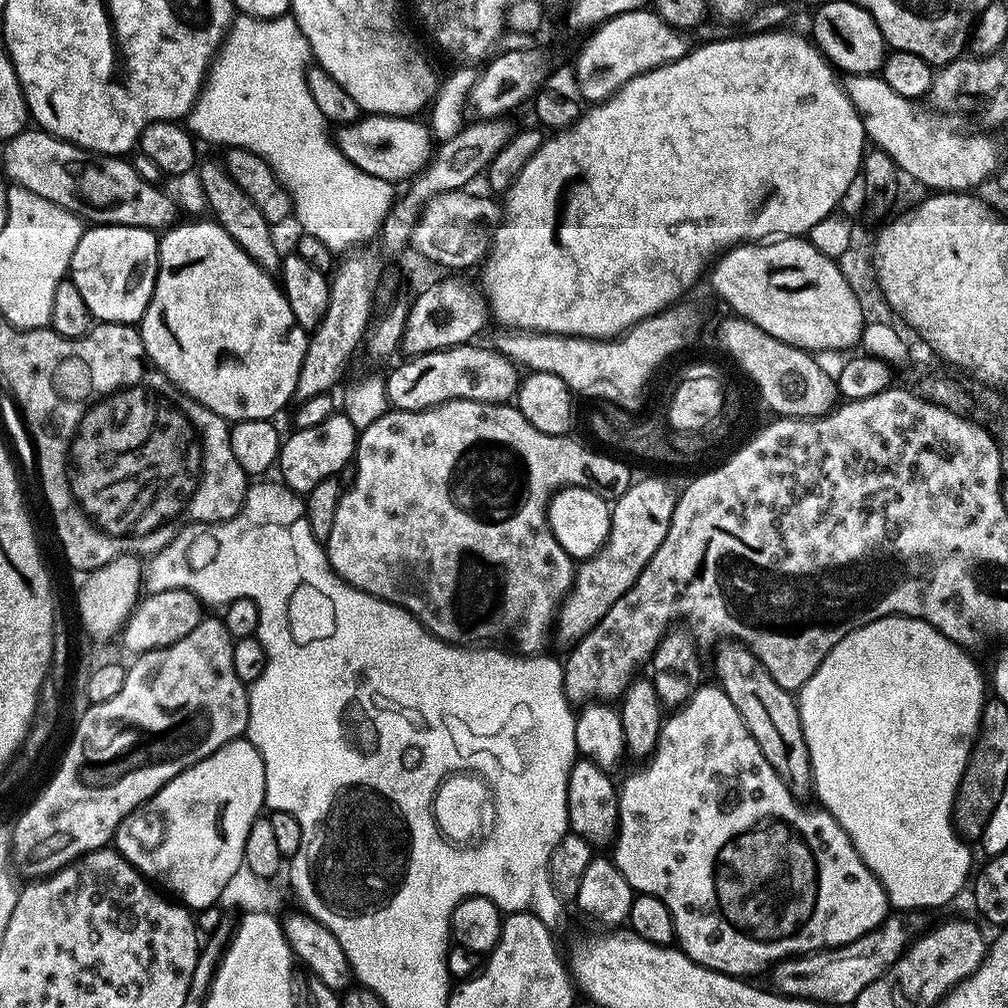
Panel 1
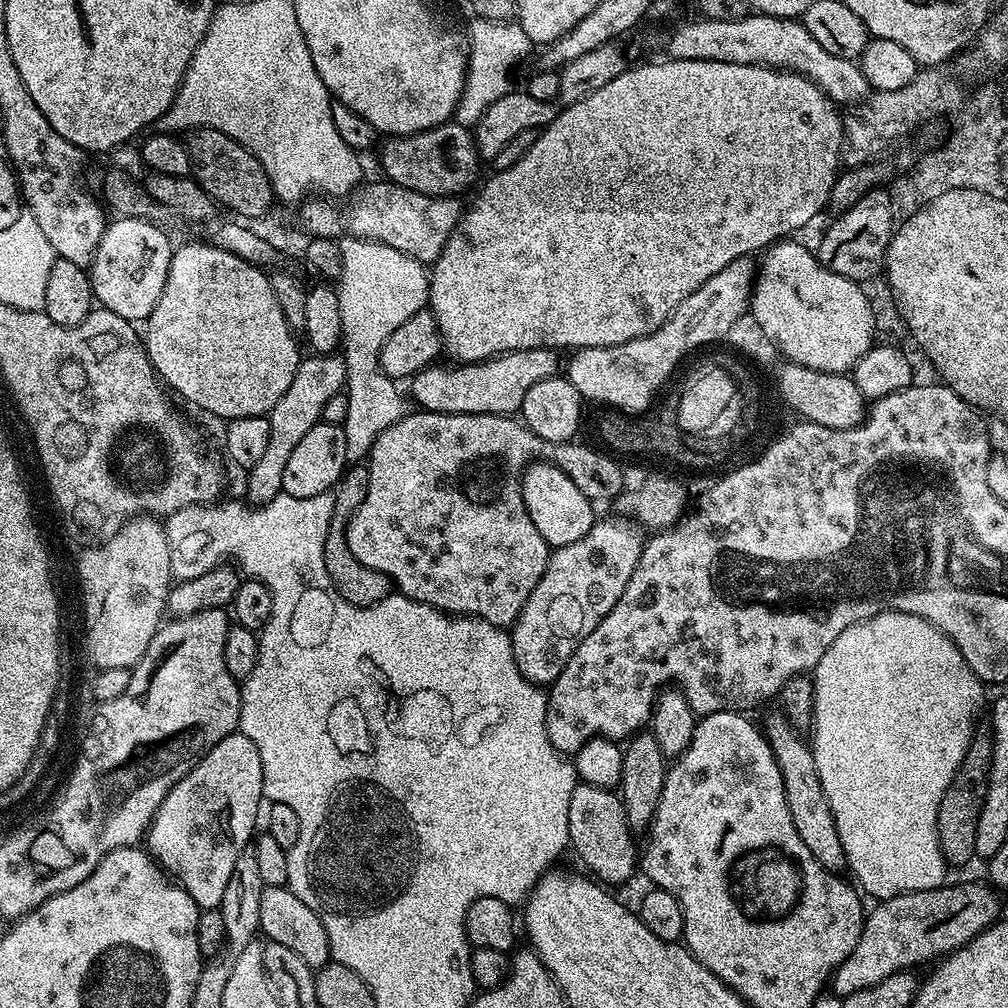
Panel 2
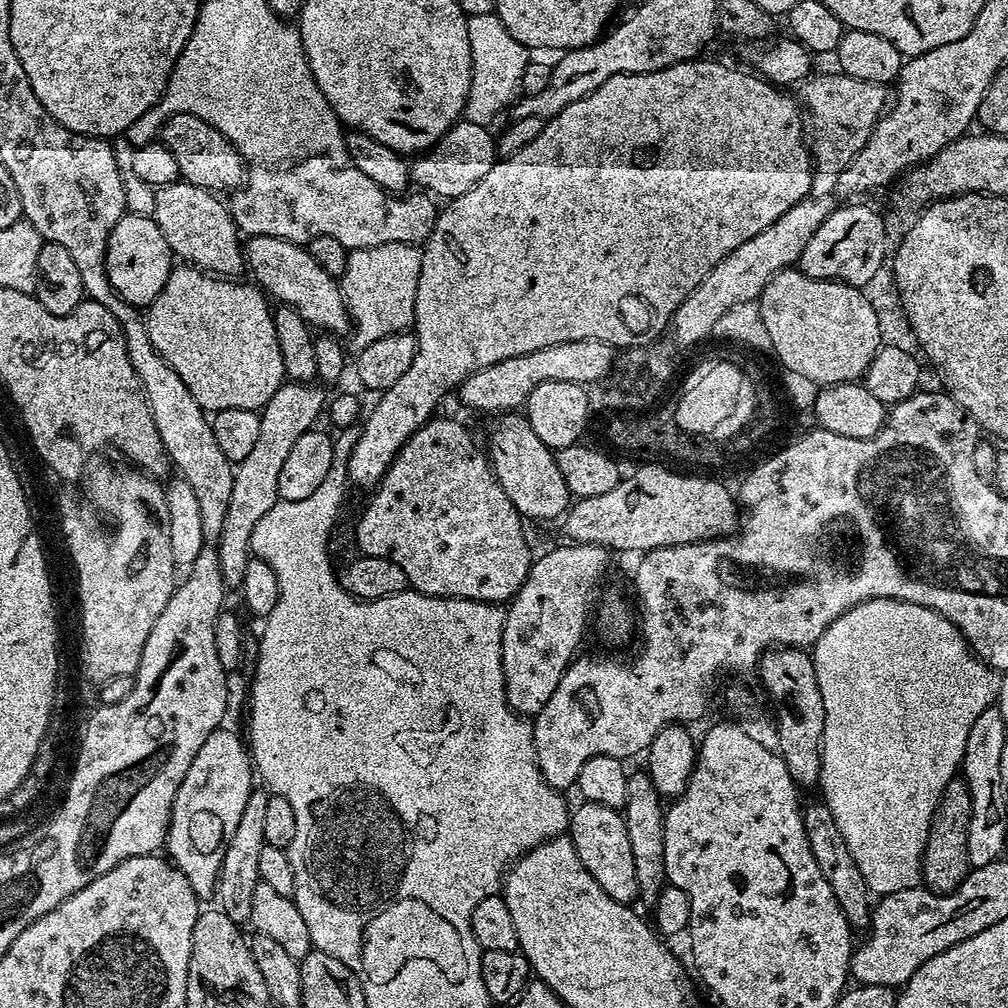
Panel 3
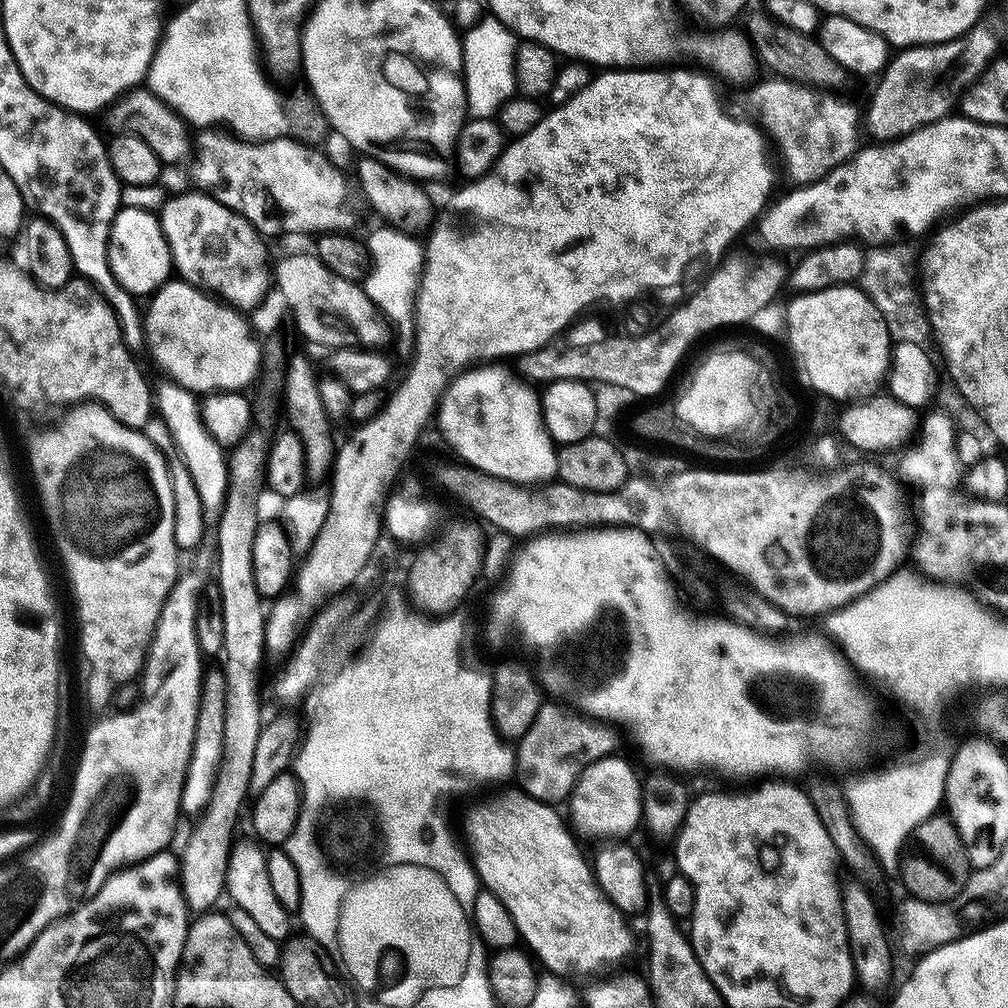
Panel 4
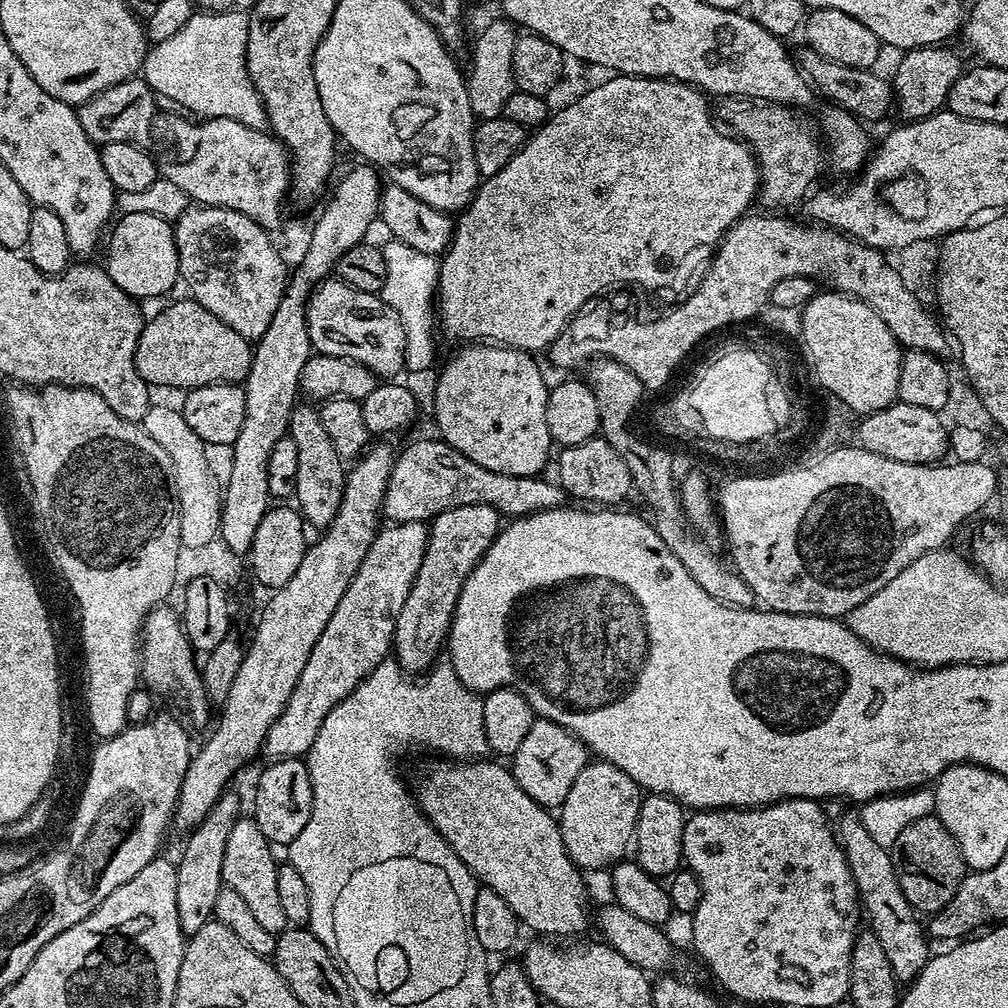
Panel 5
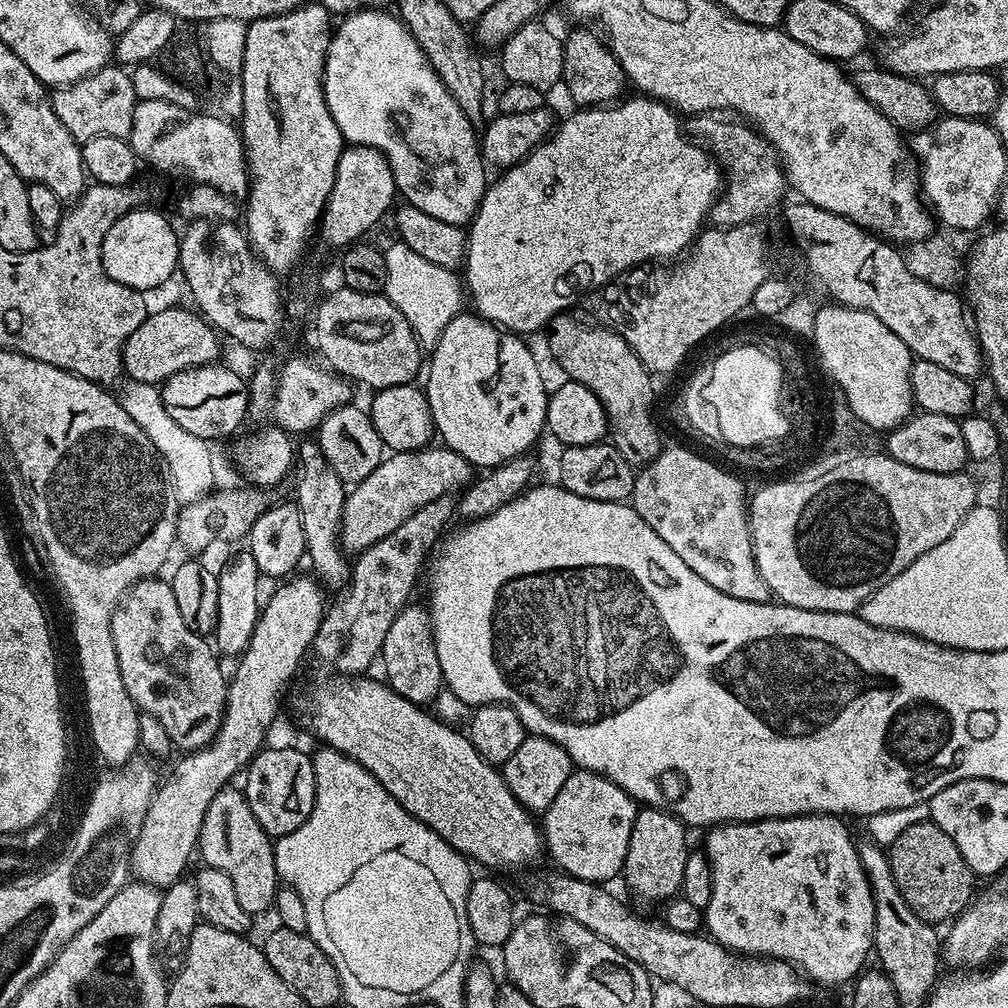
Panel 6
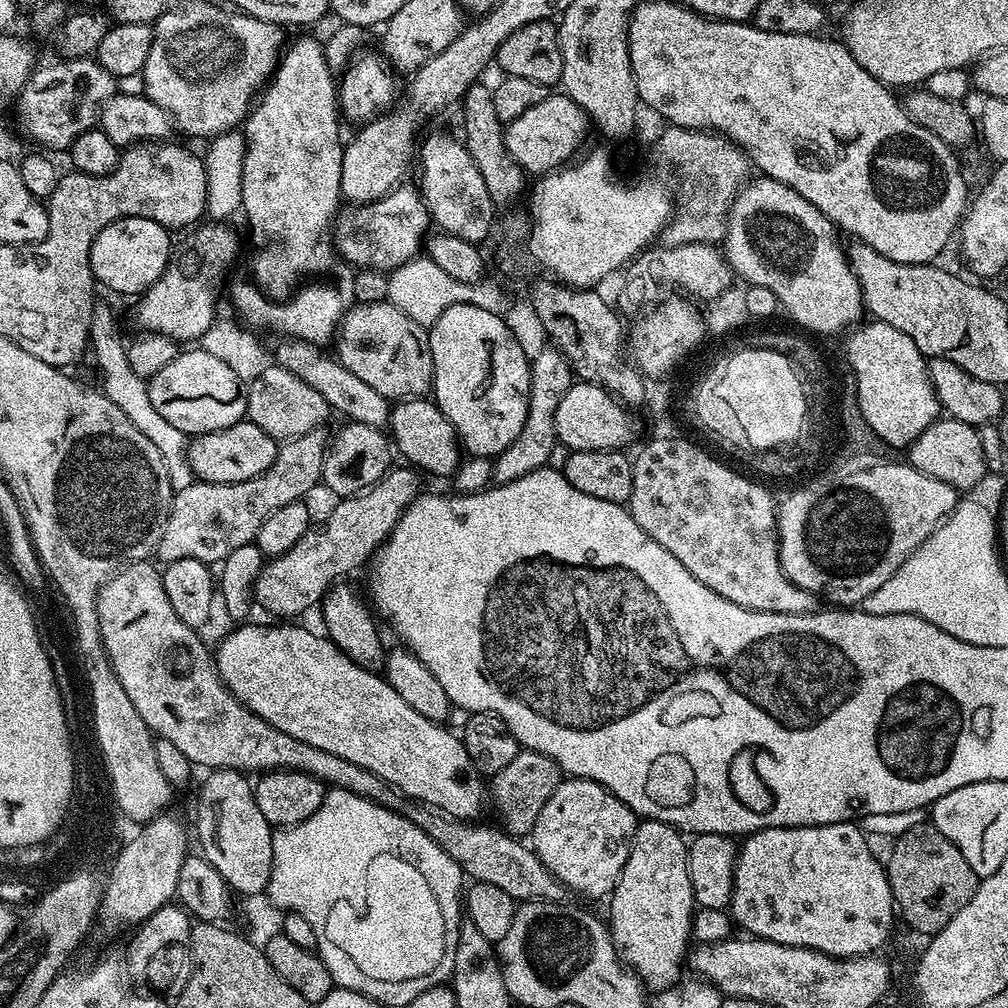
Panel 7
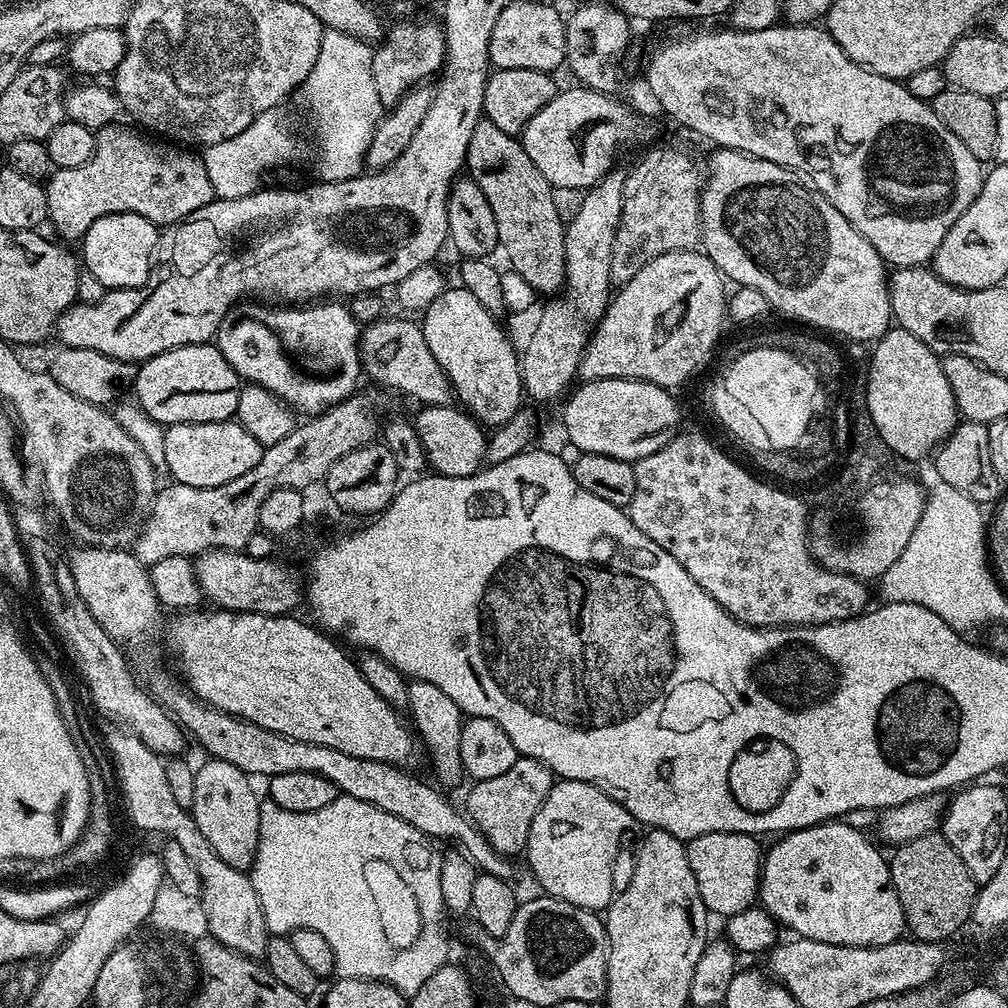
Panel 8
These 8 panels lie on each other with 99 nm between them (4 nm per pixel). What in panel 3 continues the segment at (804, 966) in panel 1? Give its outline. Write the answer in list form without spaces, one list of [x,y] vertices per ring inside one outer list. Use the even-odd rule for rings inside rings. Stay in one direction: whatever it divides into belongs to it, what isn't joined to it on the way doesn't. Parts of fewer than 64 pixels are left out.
[[[904,886],[899,892],[889,892],[879,899],[872,909],[872,923],[866,932],[868,937],[861,948],[859,945],[853,951],[850,976],[857,985],[899,989],[926,961],[948,949],[950,940],[942,940],[942,936],[948,936],[946,932],[956,932],[958,924],[950,924],[946,930],[942,928],[944,916],[936,914],[938,894],[927,886]]]

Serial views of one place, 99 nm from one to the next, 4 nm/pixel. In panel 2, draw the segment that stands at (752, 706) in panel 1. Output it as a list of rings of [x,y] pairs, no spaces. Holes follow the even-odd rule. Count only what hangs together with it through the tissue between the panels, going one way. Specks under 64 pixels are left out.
[[[773,710],[762,723],[764,739],[772,748],[774,758],[778,762],[778,770],[782,774],[782,786],[786,794],[786,806],[790,810],[790,818],[794,822],[794,830],[806,842],[806,850],[814,854],[814,858],[828,872],[843,873],[848,868],[848,859],[842,846],[842,838],[838,834],[838,826],[834,818],[834,810],[822,790],[822,782],[818,774],[816,759],[809,741],[804,740],[801,733],[779,710]]]

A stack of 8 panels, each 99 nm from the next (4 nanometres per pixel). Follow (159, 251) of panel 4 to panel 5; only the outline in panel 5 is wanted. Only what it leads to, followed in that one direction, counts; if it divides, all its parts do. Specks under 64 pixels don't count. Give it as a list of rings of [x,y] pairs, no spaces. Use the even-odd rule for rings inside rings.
[[[154,214],[121,215],[115,221],[116,229],[108,240],[106,269],[110,278],[126,295],[160,296],[178,284],[179,252],[176,249],[173,225]]]

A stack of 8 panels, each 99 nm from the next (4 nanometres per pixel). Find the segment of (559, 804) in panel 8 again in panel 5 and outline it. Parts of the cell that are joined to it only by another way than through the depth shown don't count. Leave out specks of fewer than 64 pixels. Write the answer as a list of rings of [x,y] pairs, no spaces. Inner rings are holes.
[[[590,762],[574,778],[570,794],[558,809],[558,823],[562,842],[568,856],[581,870],[587,868],[611,869],[625,859],[624,851],[629,851],[634,840],[636,820],[639,817],[642,789],[618,766],[603,762]]]

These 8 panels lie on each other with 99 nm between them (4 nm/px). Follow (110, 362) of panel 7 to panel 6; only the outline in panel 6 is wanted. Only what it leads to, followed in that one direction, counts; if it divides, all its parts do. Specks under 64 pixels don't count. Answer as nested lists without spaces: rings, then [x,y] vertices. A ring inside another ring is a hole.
[[[131,381],[126,386],[123,394],[120,394],[123,409],[130,415],[130,418],[137,422],[143,433],[154,442],[156,448],[162,453],[171,472],[177,496],[181,501],[192,503],[207,495],[215,485],[213,484],[214,464],[209,441],[187,433],[170,414],[166,413],[160,388],[157,385]]]

